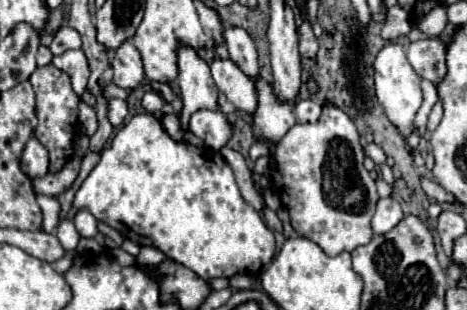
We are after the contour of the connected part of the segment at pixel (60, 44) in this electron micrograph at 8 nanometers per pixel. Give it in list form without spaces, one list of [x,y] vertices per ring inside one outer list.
[[[61,26],[55,36],[53,36],[53,42],[49,44],[49,50],[57,56],[57,54],[63,54],[71,48],[81,48],[81,36],[75,28],[71,26]]]

